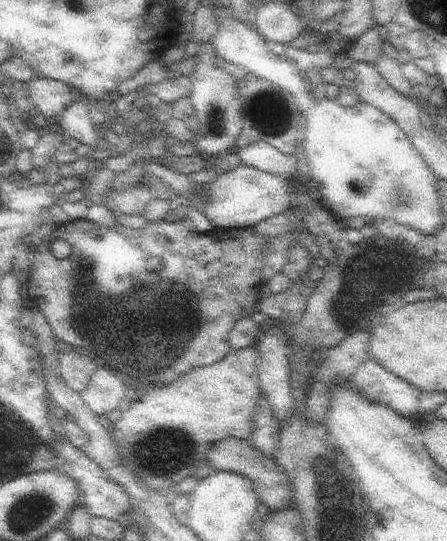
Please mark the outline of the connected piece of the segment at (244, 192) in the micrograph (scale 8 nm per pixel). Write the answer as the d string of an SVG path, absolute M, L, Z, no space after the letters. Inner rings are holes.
M242 164L219 174L213 183L205 184L199 189L200 198L205 205L203 213L219 229L255 228L262 221L269 221L273 216L283 214L291 208L291 185L293 182L289 179Z

